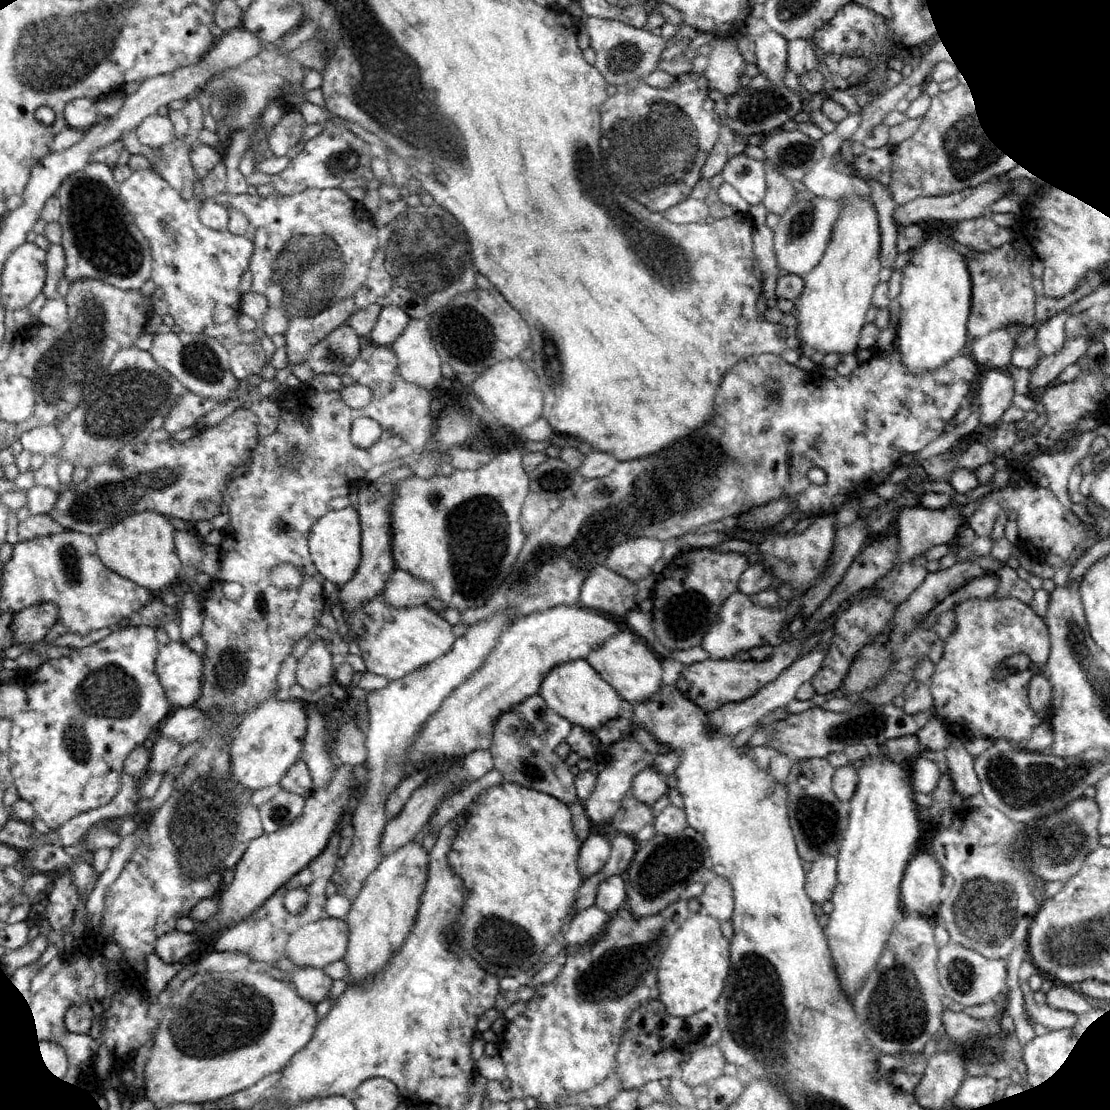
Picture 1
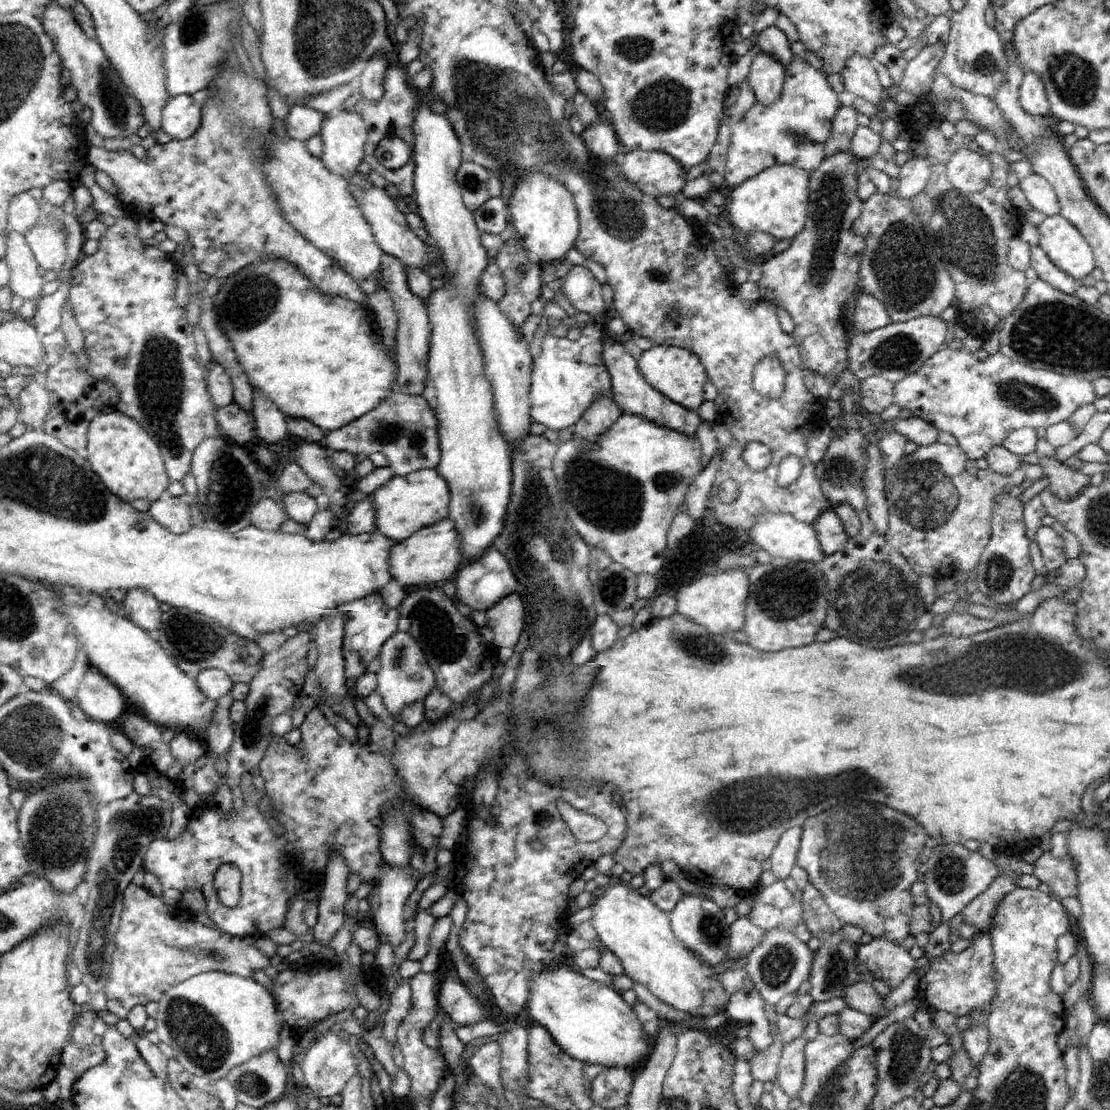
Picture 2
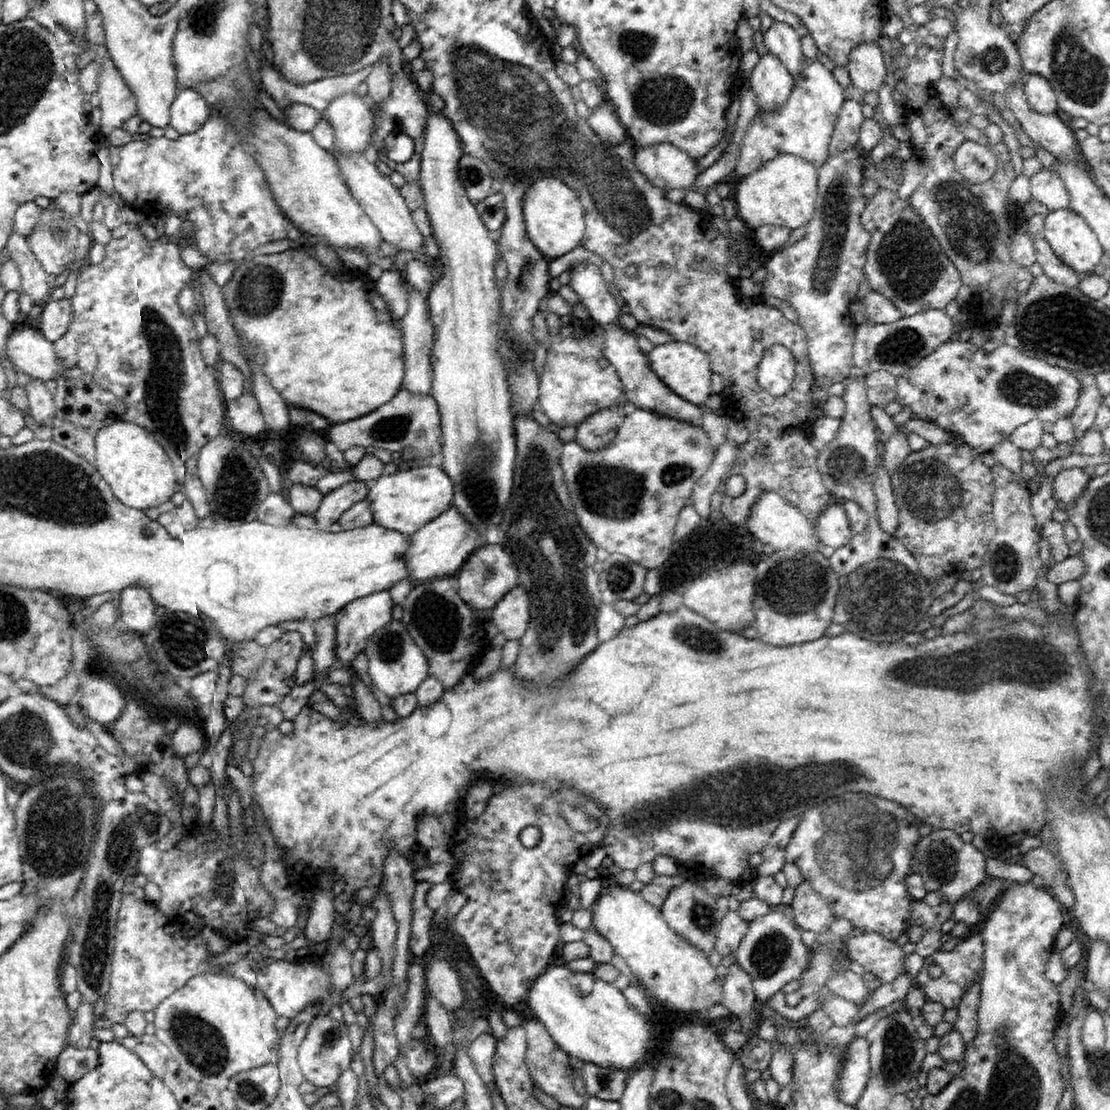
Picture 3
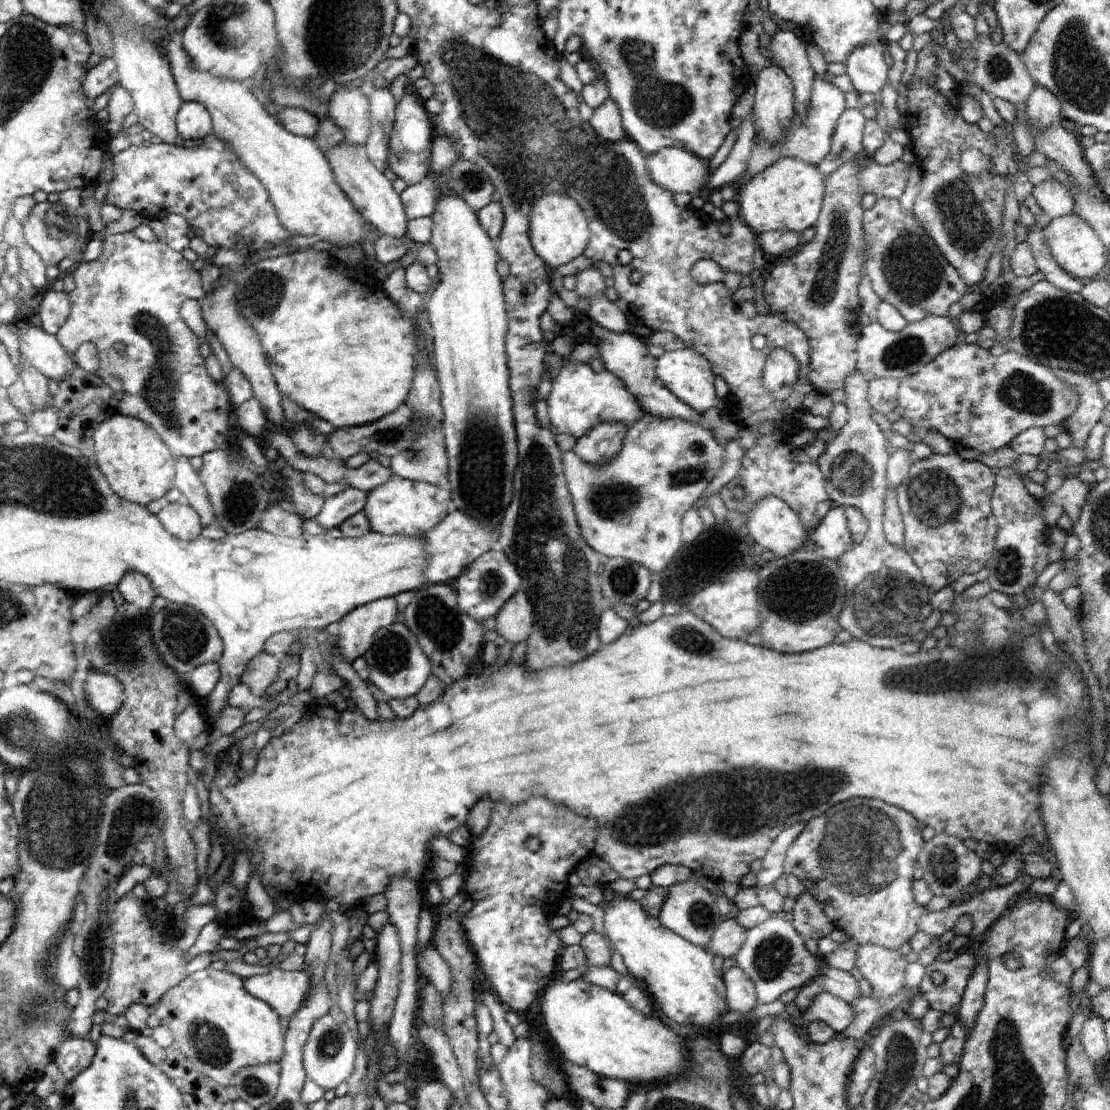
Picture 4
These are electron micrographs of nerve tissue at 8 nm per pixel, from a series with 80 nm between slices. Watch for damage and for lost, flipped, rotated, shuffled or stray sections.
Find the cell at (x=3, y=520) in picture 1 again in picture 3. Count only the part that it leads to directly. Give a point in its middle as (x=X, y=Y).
(x=867, y=71)

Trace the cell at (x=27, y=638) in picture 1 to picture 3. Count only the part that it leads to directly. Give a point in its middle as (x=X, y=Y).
(x=771, y=83)

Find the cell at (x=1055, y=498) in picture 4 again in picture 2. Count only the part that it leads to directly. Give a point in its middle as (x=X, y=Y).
(x=1065, y=484)

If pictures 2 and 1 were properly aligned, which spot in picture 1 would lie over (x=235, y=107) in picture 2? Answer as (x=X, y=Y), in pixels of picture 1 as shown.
(x=339, y=1057)

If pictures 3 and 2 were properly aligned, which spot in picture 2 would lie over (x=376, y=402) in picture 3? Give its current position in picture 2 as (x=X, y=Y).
(x=372, y=407)

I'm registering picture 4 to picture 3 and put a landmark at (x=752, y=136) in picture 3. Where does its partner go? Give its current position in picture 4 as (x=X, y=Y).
(x=754, y=142)

